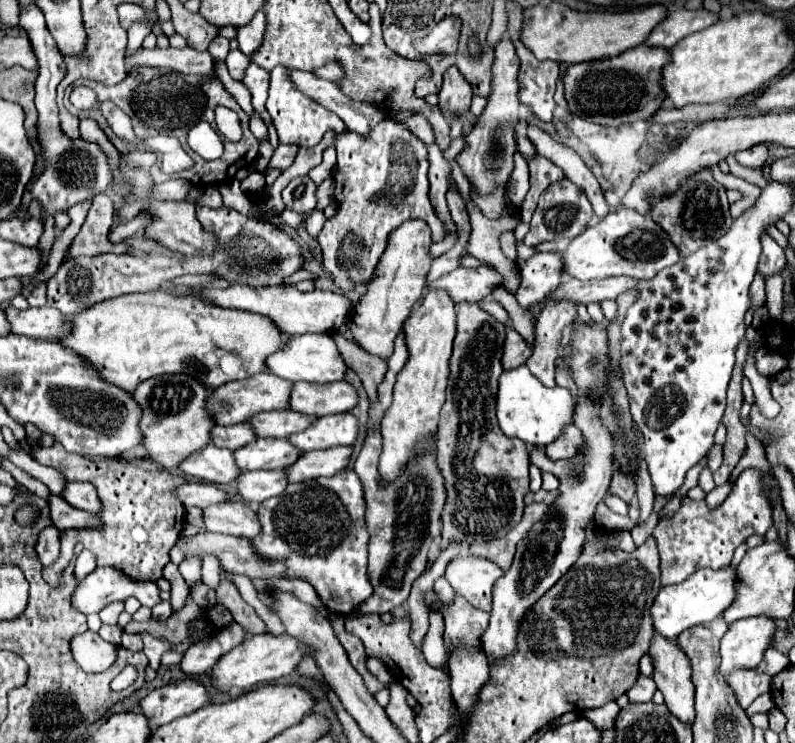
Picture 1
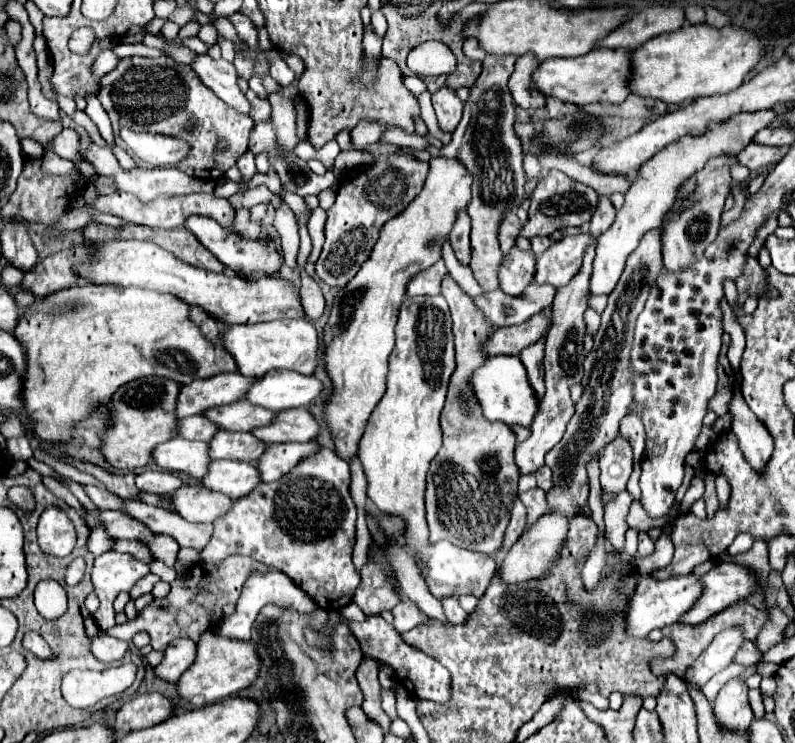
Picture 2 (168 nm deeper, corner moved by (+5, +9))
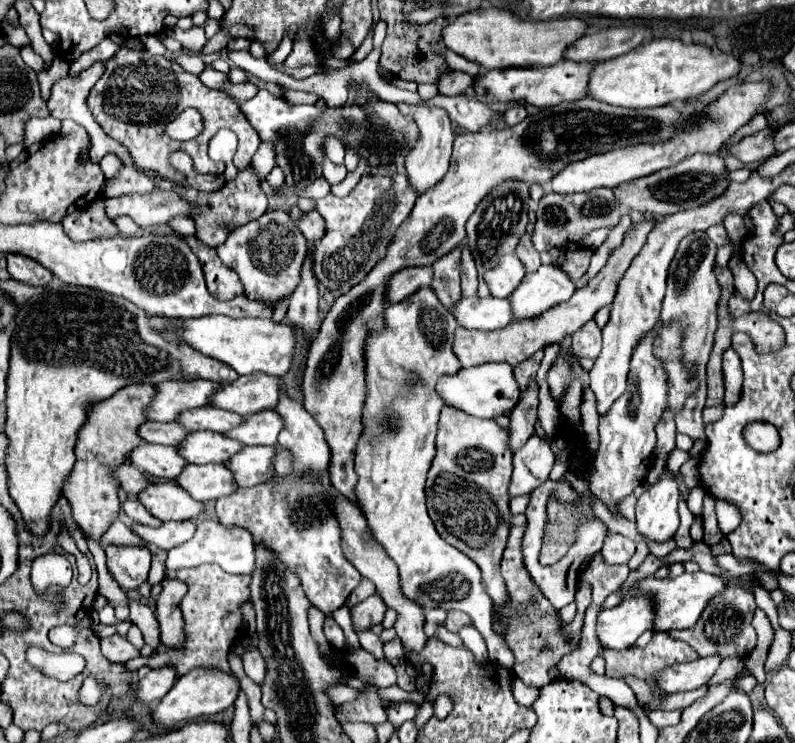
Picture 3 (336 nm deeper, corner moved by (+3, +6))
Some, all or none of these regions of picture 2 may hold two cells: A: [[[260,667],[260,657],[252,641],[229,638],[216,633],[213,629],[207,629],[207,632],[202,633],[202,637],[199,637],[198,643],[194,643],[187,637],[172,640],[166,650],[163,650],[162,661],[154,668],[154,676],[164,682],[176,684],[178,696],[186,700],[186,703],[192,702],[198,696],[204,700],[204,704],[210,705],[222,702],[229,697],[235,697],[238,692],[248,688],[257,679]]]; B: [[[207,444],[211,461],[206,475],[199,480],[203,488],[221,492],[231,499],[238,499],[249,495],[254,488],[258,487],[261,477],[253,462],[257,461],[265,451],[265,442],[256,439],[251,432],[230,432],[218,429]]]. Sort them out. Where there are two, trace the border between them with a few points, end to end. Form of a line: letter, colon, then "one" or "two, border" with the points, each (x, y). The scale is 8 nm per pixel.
A: two, border (197, 643), (193, 661), (175, 683)
B: two, border (211, 460), (225, 458), (252, 463)

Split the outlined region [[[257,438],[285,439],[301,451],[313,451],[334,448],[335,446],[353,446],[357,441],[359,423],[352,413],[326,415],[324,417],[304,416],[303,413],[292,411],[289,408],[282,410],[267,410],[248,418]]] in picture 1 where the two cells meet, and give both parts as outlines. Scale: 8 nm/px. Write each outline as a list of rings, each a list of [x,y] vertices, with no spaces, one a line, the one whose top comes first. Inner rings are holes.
[[[285,408],[257,413],[248,418],[248,424],[252,425],[257,438],[285,439],[307,429],[315,420],[316,417]]]
[[[352,413],[326,415],[316,418],[307,429],[290,435],[288,441],[301,451],[353,446],[357,441],[359,423]]]

